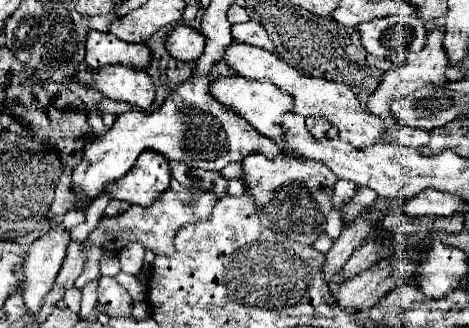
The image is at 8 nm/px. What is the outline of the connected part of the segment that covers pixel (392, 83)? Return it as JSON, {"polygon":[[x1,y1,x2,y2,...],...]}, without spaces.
{"polygon":[[433,29,433,31,429,31,427,45,421,51,409,53,407,59,403,61,403,65,399,65,395,69,391,69,389,73,385,73,381,85,375,89,375,93,367,101,367,109,371,113,387,119,387,117,391,117,391,103,395,99,411,95,415,89,423,87,425,83,449,83,449,79,447,79,449,57,447,57,447,51,443,49,443,33,445,33,445,29]]}

